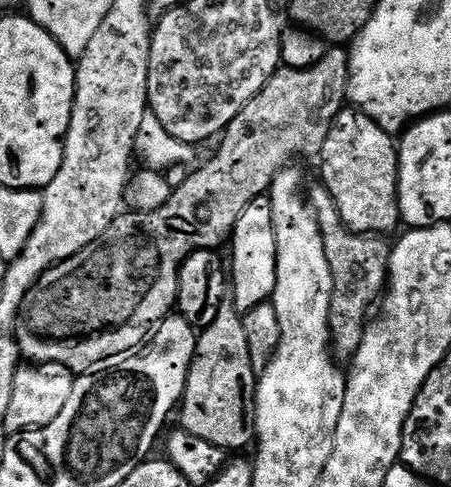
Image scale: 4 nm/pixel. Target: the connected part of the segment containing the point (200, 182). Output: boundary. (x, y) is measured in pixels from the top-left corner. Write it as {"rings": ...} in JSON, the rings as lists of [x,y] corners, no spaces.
{"rings":[[[342,45],[331,46],[324,53],[324,57],[320,57],[320,61],[316,61],[316,65],[312,65],[308,69],[292,69],[285,65],[279,67],[276,74],[268,81],[268,85],[264,85],[264,89],[260,89],[260,93],[256,93],[256,97],[252,97],[252,101],[248,101],[248,105],[244,105],[244,109],[240,109],[240,113],[236,113],[234,120],[227,125],[224,134],[221,136],[220,142],[222,144],[219,145],[218,152],[206,164],[203,162],[197,169],[191,170],[184,185],[171,190],[168,201],[164,205],[160,205],[160,209],[155,211],[130,209],[119,214],[118,218],[112,221],[112,225],[108,225],[106,232],[96,241],[92,241],[92,245],[80,249],[80,253],[68,257],[64,262],[57,263],[52,269],[48,269],[38,278],[38,283],[26,294],[22,307],[18,311],[18,347],[22,351],[23,360],[34,365],[40,363],[63,363],[69,371],[74,372],[75,376],[96,375],[100,371],[111,370],[115,361],[121,360],[123,357],[139,350],[149,340],[154,328],[175,310],[178,302],[178,278],[186,258],[193,251],[209,251],[221,248],[221,243],[225,239],[227,242],[233,236],[234,227],[240,221],[244,209],[248,209],[251,203],[263,198],[269,192],[278,174],[286,167],[291,166],[295,162],[294,158],[297,155],[321,156],[322,146],[328,137],[328,129],[332,129],[336,117],[344,110],[344,104],[348,99],[346,90],[349,84],[350,52]]]}

